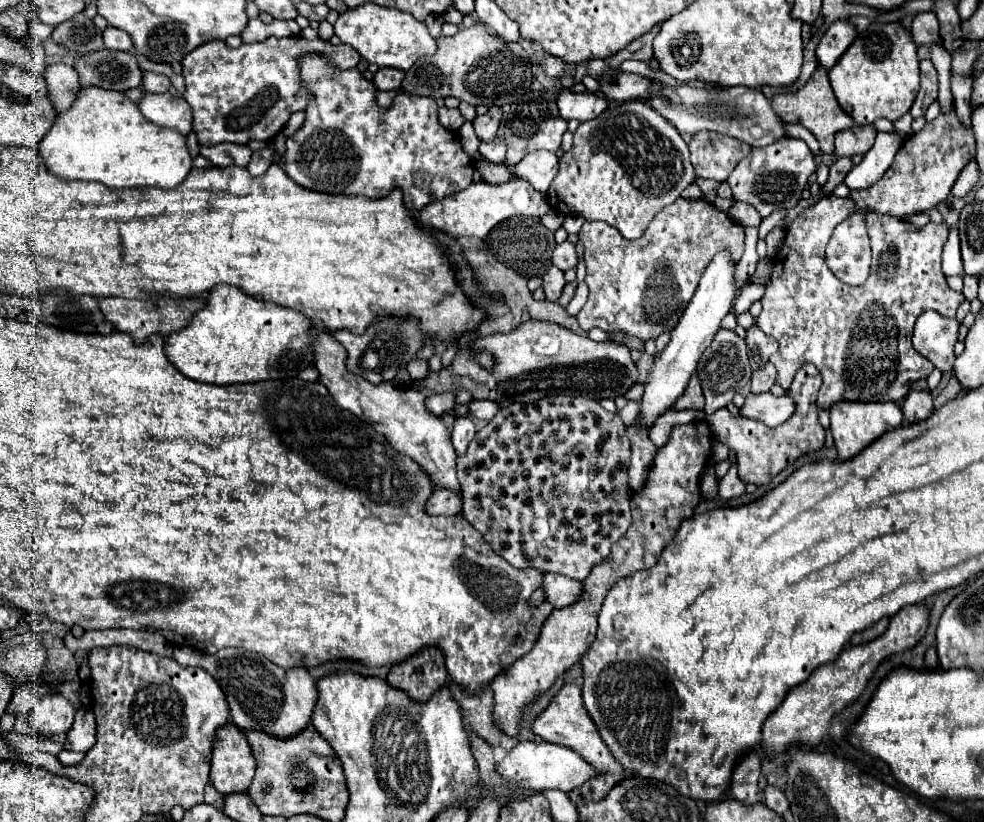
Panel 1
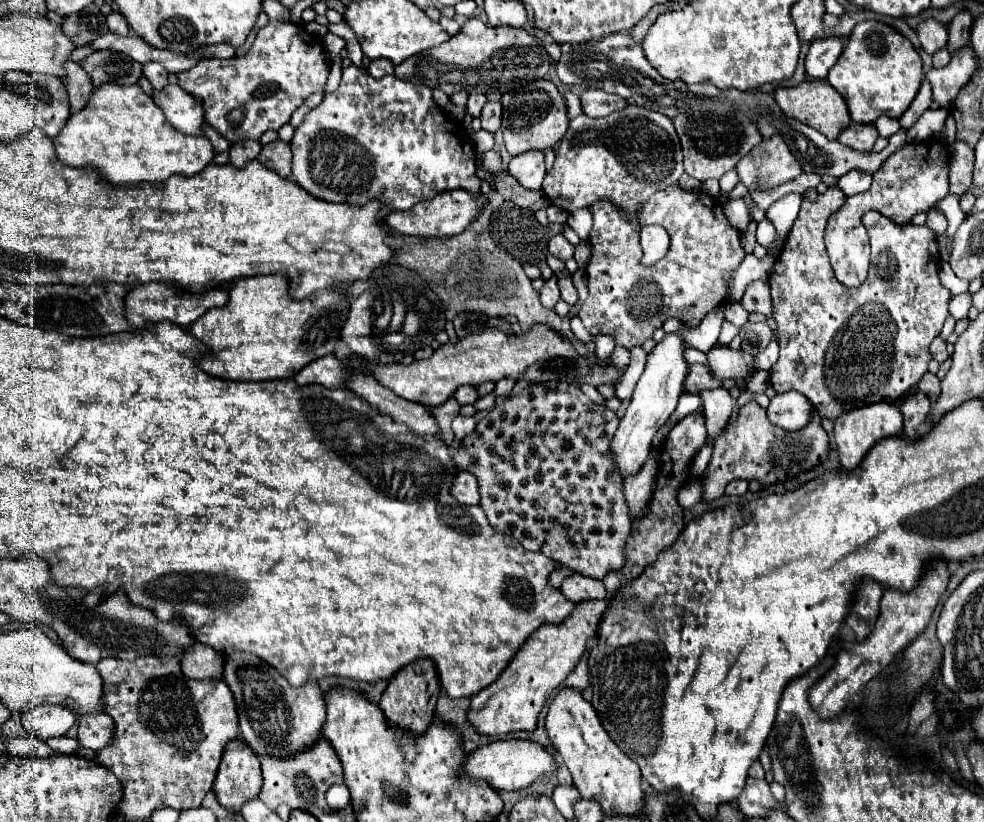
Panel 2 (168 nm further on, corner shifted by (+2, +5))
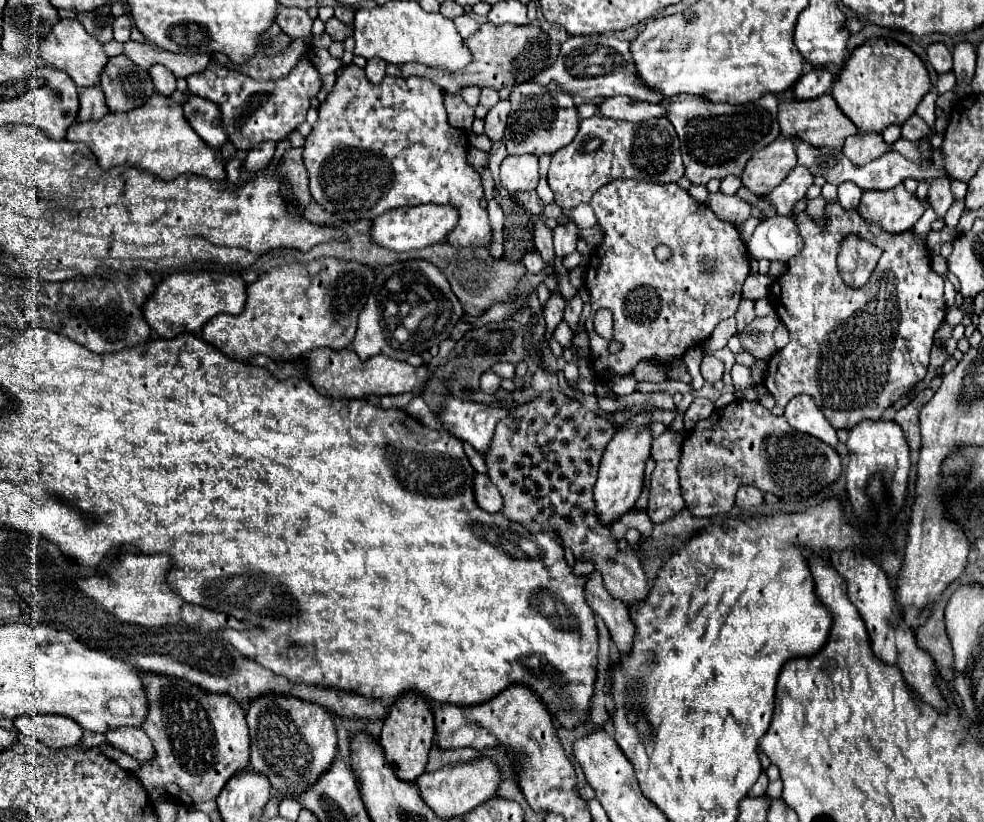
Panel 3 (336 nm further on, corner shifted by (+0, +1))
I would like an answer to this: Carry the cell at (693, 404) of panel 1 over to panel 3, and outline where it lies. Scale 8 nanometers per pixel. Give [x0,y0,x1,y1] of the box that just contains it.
[700,357,724,383]

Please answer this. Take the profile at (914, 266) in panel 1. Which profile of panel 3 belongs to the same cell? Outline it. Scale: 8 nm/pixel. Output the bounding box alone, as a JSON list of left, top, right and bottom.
[764,201,946,429]

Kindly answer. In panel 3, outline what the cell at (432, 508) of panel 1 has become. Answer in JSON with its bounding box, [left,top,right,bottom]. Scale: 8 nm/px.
[474,475,502,513]

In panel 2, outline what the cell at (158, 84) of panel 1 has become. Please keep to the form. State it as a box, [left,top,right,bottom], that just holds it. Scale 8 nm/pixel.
[144,63,168,89]

